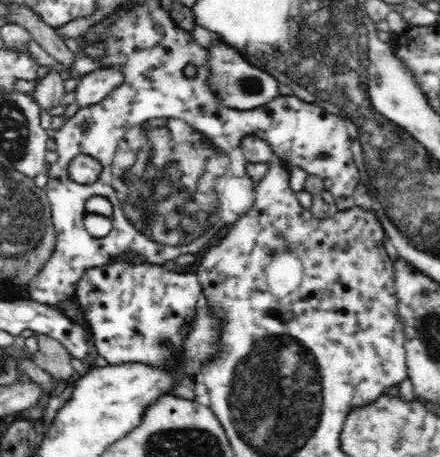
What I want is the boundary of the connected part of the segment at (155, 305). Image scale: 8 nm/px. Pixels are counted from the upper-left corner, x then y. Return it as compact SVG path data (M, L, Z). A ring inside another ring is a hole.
M114 262L86 271L78 281L72 298L76 298L76 303L84 314L84 321L98 350L97 354L108 364L147 363L152 367L174 371L184 357L185 336L189 335L196 318L197 307L202 298L201 291L194 271L172 273L160 265Z

